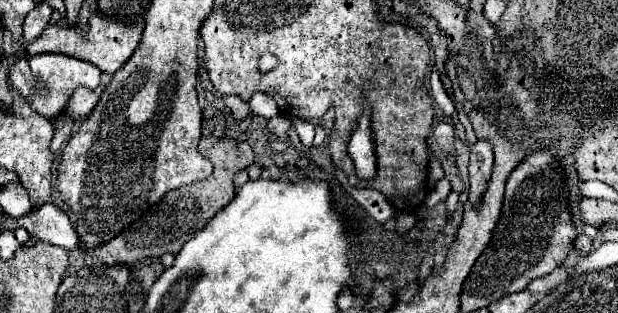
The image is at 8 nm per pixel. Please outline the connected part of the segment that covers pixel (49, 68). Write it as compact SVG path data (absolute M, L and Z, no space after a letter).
M46 52L46 54L38 54L38 56L32 56L28 60L34 76L42 82L46 82L46 90L34 90L32 98L30 98L30 106L42 114L44 118L54 118L62 112L62 108L66 106L66 102L70 100L72 92L78 88L78 86L88 86L90 90L94 90L100 82L100 70L90 64L90 62L84 62L84 60L78 60L78 58L72 58L72 56L66 56L66 54L56 54L56 52Z

